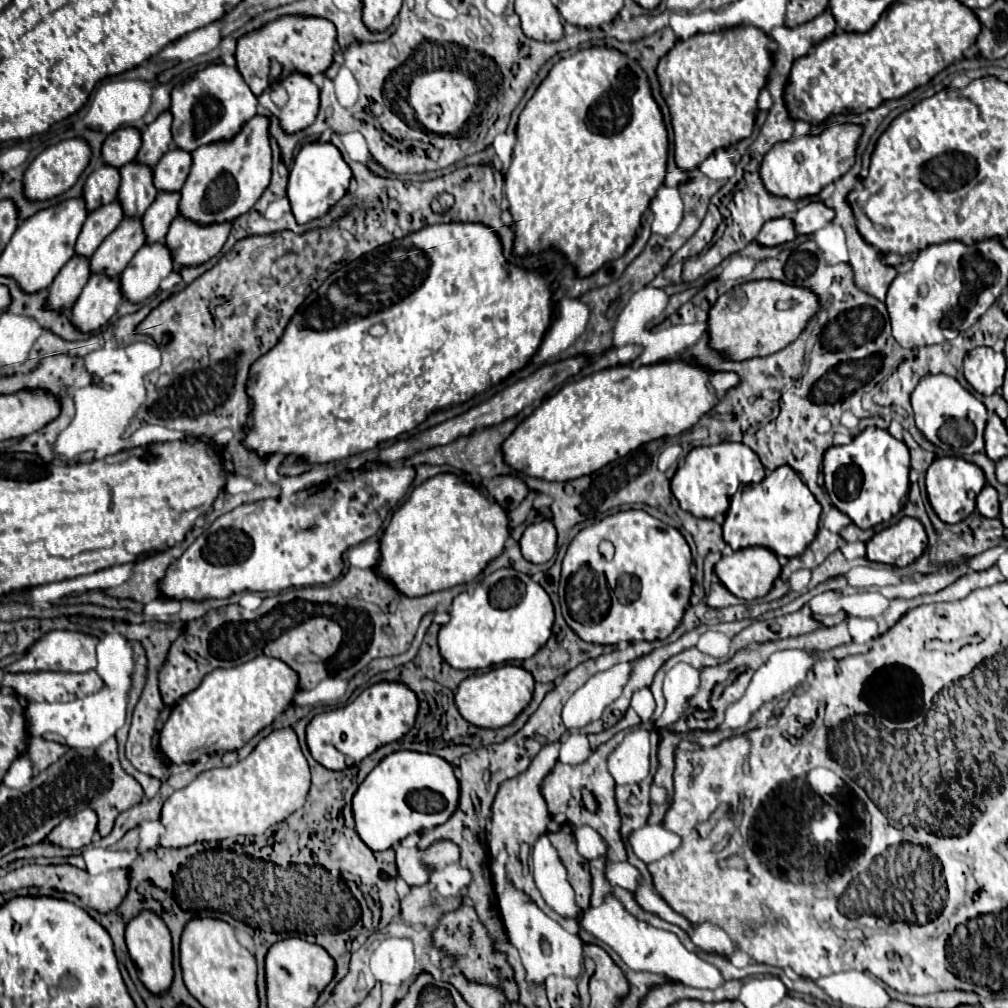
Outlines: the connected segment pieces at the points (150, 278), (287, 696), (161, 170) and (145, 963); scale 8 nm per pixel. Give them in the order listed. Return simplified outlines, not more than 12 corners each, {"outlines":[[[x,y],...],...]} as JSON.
{"outlines":[[[164,242],[144,244],[120,274],[124,298],[146,300],[172,272]],[[216,668],[160,730],[170,764],[240,750],[284,714],[298,672]],[[170,148],[154,168],[158,190],[180,190],[192,154]],[[156,912],[126,924],[138,976],[154,994],[172,982],[172,938]]]}

